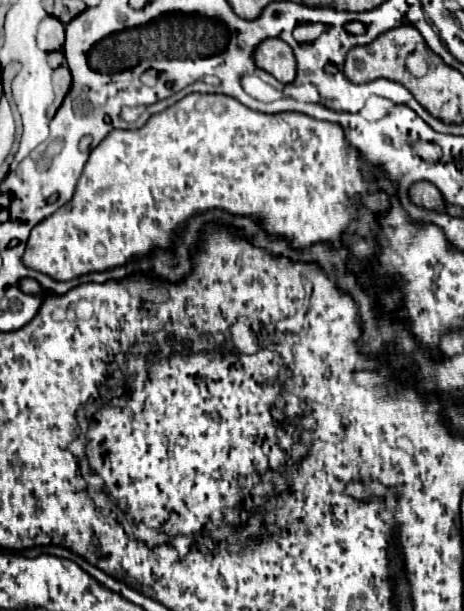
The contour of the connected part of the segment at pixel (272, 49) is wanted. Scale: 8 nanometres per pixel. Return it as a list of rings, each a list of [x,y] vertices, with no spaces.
[[[269,38],[255,50],[255,64],[275,76],[281,84],[293,84],[297,76],[297,62],[293,50],[279,38]]]

